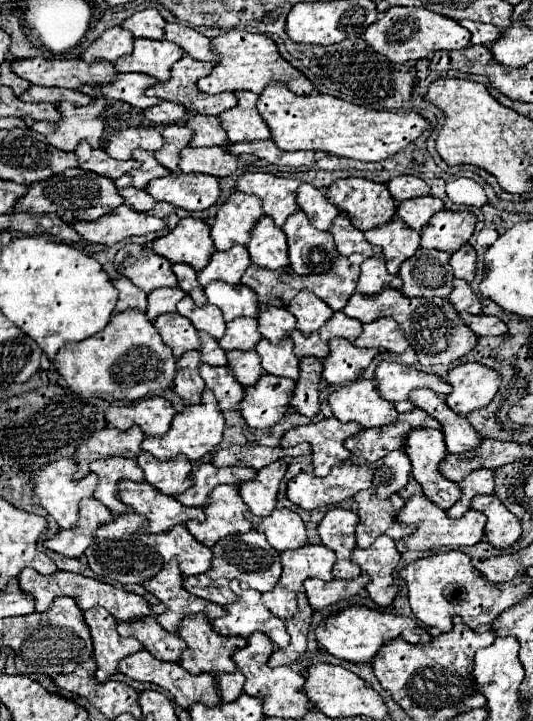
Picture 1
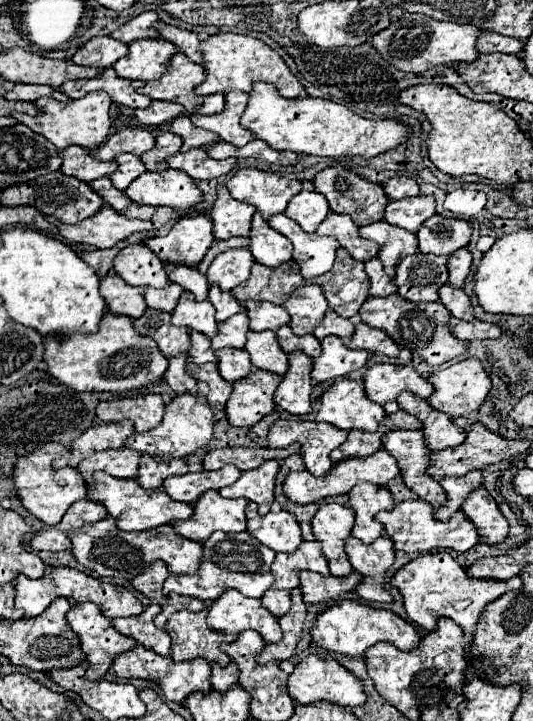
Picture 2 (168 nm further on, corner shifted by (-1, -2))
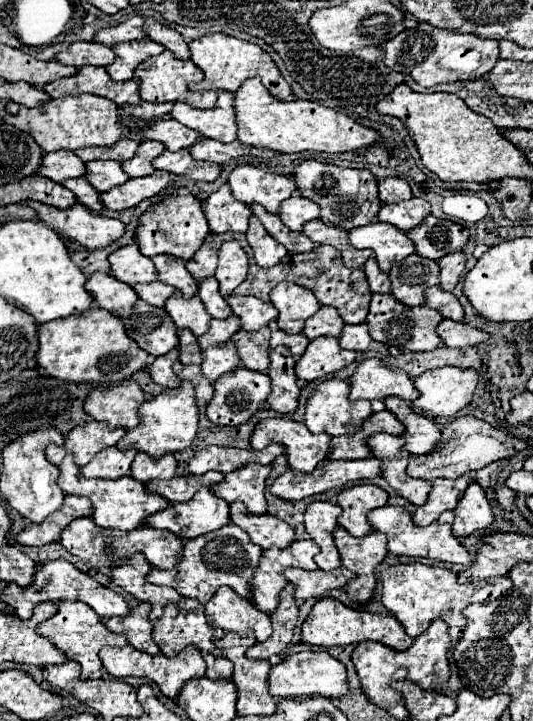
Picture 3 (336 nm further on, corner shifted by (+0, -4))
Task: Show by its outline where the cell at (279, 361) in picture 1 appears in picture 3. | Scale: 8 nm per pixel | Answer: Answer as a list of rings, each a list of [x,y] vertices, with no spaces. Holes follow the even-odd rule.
[[[267,327],[255,333],[239,331],[239,335],[233,337],[233,341],[237,343],[239,357],[247,369],[261,371],[261,373],[269,369],[271,357],[269,357],[269,329]]]

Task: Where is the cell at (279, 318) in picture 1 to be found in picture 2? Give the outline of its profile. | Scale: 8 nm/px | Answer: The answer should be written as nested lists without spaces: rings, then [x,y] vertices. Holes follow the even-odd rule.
[[[246,301],[246,315],[250,319],[250,329],[252,331],[276,331],[282,325],[290,323],[290,317],[282,305],[274,303],[256,303],[256,301]]]

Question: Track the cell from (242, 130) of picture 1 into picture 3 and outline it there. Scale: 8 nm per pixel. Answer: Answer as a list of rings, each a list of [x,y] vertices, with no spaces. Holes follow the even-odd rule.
[[[219,91],[219,99],[215,107],[209,111],[201,111],[185,103],[175,103],[175,107],[171,109],[171,117],[183,123],[185,127],[201,131],[203,137],[217,139],[223,143],[231,143],[237,139],[233,93],[229,91]]]

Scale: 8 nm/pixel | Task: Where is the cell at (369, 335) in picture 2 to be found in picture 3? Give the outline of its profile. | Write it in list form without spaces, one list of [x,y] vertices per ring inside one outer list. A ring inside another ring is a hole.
[[[357,323],[357,325],[345,325],[343,333],[339,337],[339,343],[343,349],[353,349],[353,351],[377,351],[387,355],[387,347],[383,343],[377,343],[371,339],[371,335],[367,333],[367,325],[365,323]]]

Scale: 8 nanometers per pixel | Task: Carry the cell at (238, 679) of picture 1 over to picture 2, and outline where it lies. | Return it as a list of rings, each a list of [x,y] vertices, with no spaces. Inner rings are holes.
[[[210,663],[212,667],[212,677],[210,677],[210,683],[212,683],[212,689],[218,691],[218,693],[226,693],[232,685],[238,683],[238,667],[234,665],[226,665],[226,667],[220,667],[218,663]]]

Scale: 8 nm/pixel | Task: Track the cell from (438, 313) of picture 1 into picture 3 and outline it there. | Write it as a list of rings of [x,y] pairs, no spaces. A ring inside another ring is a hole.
[[[373,295],[371,309],[367,315],[369,335],[375,341],[385,343],[387,347],[399,347],[403,351],[433,351],[433,349],[437,349],[441,345],[441,337],[437,335],[437,325],[441,321],[443,321],[443,317],[435,309],[431,309],[427,305],[407,307],[391,295]]]

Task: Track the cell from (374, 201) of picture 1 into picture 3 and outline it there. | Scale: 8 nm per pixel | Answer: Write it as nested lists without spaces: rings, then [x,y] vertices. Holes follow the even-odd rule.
[[[303,161],[295,167],[295,183],[303,197],[315,201],[321,207],[321,219],[341,229],[363,227],[377,221],[377,213],[383,205],[377,195],[377,179],[367,169],[349,169],[319,161]]]

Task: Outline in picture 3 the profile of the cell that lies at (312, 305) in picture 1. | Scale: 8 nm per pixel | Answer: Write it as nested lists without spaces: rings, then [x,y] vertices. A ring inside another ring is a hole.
[[[279,283],[271,291],[271,303],[279,311],[279,327],[291,335],[301,333],[305,321],[321,309],[319,301],[315,299],[315,293],[295,283]]]

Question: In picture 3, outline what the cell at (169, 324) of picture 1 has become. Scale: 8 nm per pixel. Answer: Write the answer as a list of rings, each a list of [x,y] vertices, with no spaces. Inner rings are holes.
[[[141,299],[137,301],[133,315],[129,319],[123,319],[123,323],[127,335],[153,357],[165,355],[179,345],[177,329],[169,319],[169,313],[161,307],[147,305]]]

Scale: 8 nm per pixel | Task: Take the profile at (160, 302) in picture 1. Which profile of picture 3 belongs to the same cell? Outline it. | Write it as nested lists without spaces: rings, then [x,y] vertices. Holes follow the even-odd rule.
[[[151,281],[151,283],[139,283],[139,285],[133,285],[133,289],[137,291],[137,295],[149,303],[149,305],[155,305],[155,307],[163,307],[165,301],[175,293],[175,287],[173,285],[165,285],[161,281]]]

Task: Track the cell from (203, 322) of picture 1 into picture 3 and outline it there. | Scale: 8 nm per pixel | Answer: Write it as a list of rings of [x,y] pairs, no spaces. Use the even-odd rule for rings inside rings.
[[[175,291],[167,299],[165,309],[171,315],[177,329],[191,329],[197,337],[201,337],[205,331],[209,331],[211,317],[205,311],[205,307],[197,295],[191,299],[185,299],[179,291]]]

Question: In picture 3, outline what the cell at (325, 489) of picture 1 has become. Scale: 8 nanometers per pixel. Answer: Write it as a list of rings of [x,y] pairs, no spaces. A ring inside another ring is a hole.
[[[367,457],[367,459],[355,459],[355,461],[331,461],[323,467],[317,467],[313,473],[301,473],[301,471],[285,471],[283,475],[279,475],[275,479],[275,483],[271,485],[271,493],[285,499],[285,501],[301,501],[305,497],[313,497],[331,489],[343,489],[347,483],[353,481],[361,481],[361,479],[373,479],[381,475],[381,459],[377,457]]]

